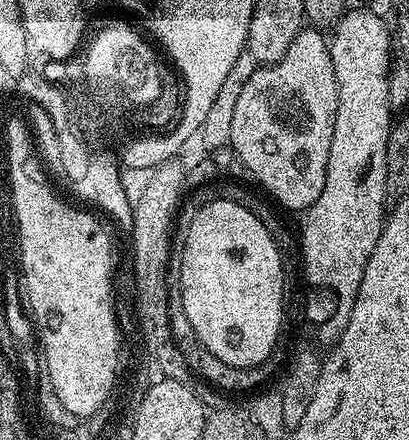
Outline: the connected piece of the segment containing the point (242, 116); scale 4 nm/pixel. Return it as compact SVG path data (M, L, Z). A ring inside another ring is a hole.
M301 29L294 41L290 41L290 49L286 49L282 61L257 66L239 94L238 105L234 108L234 117L230 122L228 143L233 153L240 158L241 165L269 191L267 194L281 208L289 207L297 213L318 201L318 193L322 193L322 185L326 181L330 137L334 133L336 116L336 78L328 44L323 30Z

